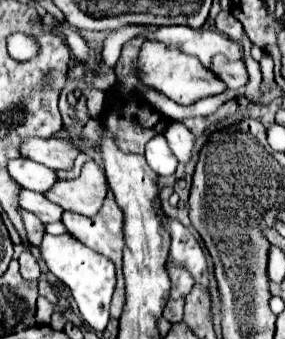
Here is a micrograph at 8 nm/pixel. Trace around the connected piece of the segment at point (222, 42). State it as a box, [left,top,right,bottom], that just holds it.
[148,26,246,68]

